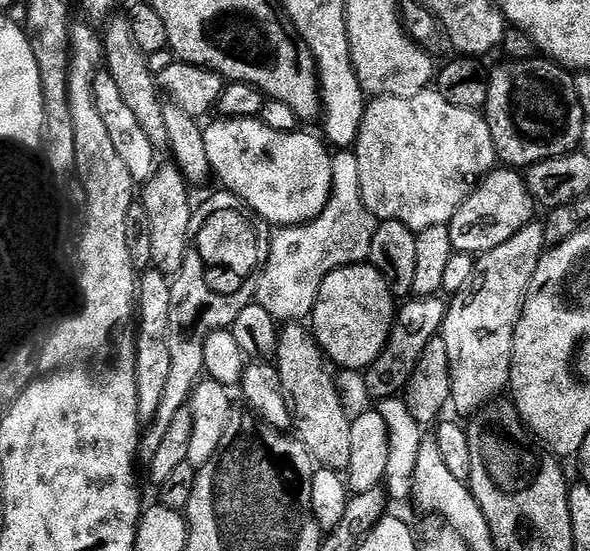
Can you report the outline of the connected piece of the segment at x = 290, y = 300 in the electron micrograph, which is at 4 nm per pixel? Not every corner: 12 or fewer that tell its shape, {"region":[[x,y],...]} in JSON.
{"region":[[280,227],[254,302],[303,321],[321,281],[347,267],[347,233]]}

